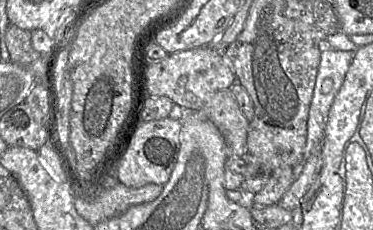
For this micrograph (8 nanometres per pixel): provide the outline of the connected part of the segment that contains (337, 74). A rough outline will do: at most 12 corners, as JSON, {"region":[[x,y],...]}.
{"region":[[353,51],[321,52],[304,160],[321,146]]}

